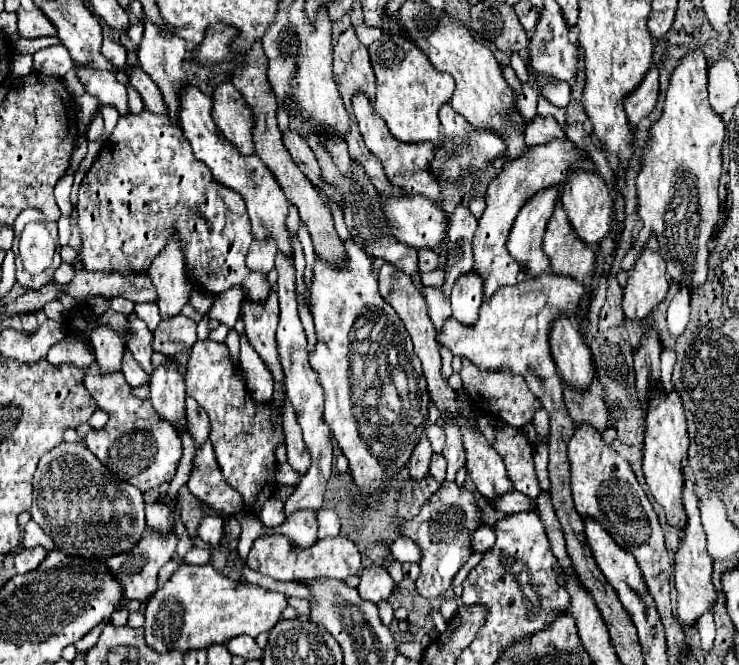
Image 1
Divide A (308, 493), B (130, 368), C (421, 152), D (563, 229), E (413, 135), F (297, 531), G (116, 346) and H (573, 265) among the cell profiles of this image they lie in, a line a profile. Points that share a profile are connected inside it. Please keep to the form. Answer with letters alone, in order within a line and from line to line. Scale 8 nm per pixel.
A
B
C
D H
E
F
G

